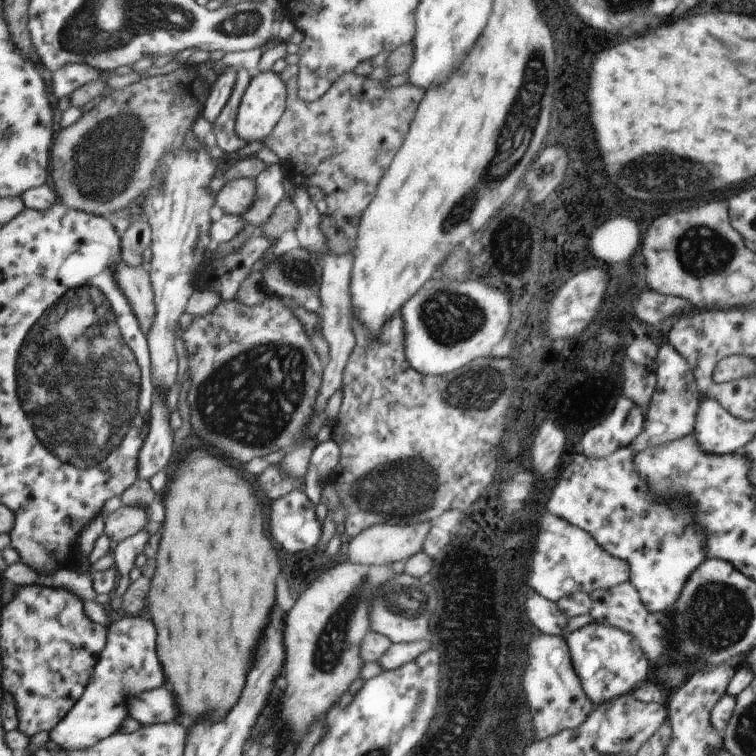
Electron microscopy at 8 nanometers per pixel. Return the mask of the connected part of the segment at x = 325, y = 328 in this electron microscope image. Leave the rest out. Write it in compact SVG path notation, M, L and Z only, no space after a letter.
M347 252L343 256L319 256L321 258L321 288L319 288L319 300L321 300L321 310L319 310L319 318L321 318L321 334L329 344L329 358L325 360L325 380L321 382L321 394L317 394L317 406L315 406L315 416L327 406L327 400L331 398L333 392L337 392L341 388L343 382L343 368L349 360L351 350L355 348L355 334L353 334L353 310L351 310L351 292L349 292L349 284L351 284L351 268L353 268L353 252Z

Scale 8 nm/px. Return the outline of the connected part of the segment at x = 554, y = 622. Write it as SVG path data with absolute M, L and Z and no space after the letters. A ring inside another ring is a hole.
M531 596L527 602L527 616L533 622L533 626L543 632L545 636L563 636L569 618L561 612L557 602L551 602L541 596Z

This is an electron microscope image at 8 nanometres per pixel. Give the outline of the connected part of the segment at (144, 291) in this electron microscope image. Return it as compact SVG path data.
M121 262L115 270L115 282L137 316L137 322L141 322L141 332L147 334L155 322L155 298L147 266L131 268Z

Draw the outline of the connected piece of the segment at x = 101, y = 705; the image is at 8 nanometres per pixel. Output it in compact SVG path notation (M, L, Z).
M123 616L121 620L109 626L109 646L105 648L101 662L97 664L97 674L93 674L93 682L85 690L85 696L77 702L77 706L65 716L65 720L51 732L51 738L59 750L89 750L93 744L103 738L107 740L117 732L119 724L127 718L127 702L129 696L137 696L145 690L153 690L163 686L165 678L161 672L161 664L155 656L155 628L151 620L141 616Z

